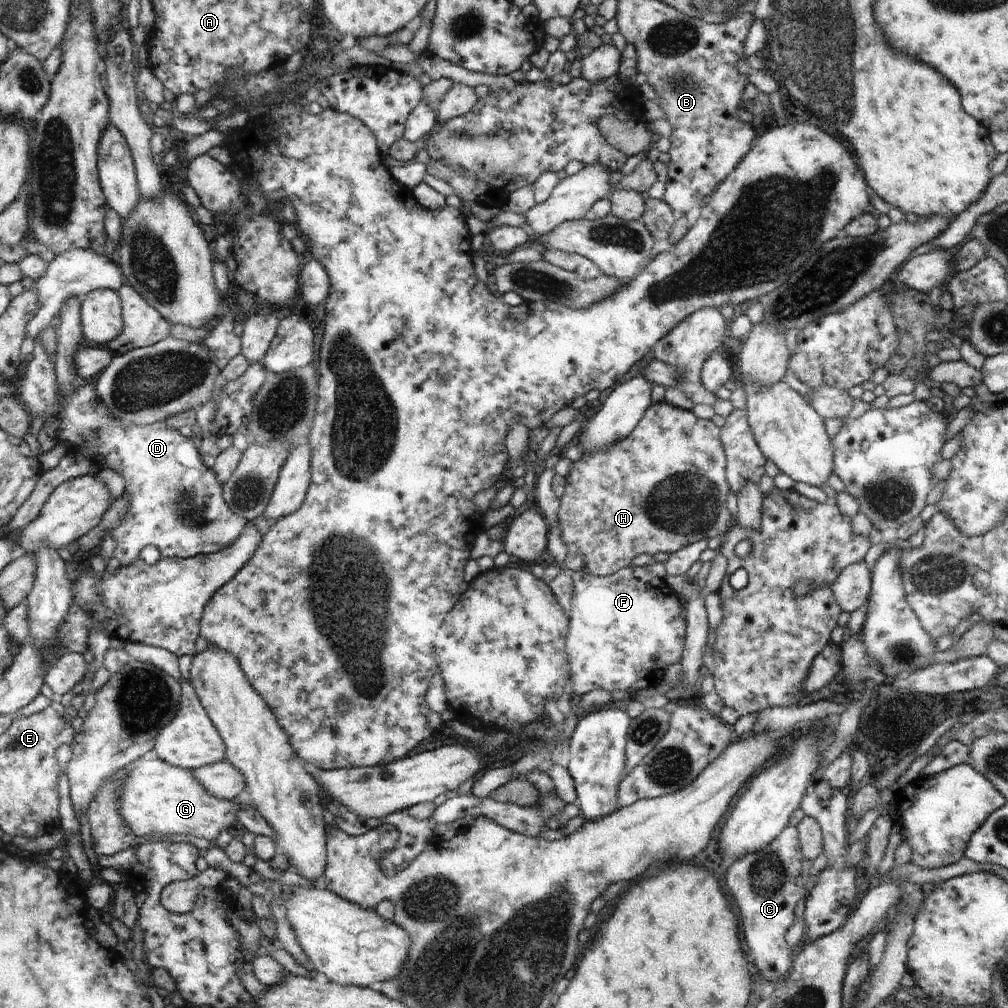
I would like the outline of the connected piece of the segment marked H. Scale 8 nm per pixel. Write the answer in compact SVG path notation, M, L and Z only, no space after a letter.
M666 401L651 404L650 408L644 412L642 420L638 426L621 440L619 443L609 445L606 449L601 449L597 453L584 453L579 461L572 463L572 470L566 476L564 494L559 500L558 522L561 530L561 539L568 549L568 556L563 560L564 571L580 571L596 576L611 575L617 570L631 565L632 560L639 554L674 554L677 550L687 547L692 543L702 539L720 538L733 526L734 519L726 507L726 497L731 490L727 481L726 457L723 451L723 444L720 440L720 429L710 419L696 417L692 410L681 409L672 406Z

